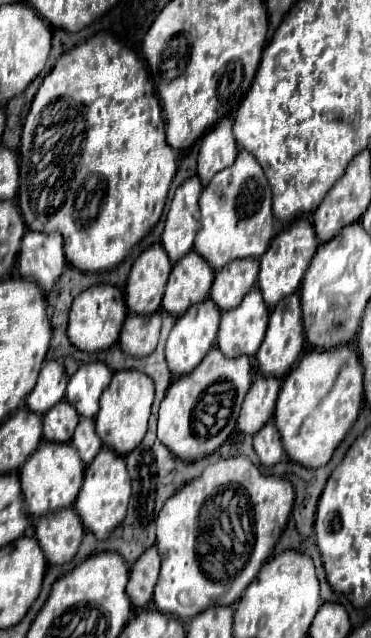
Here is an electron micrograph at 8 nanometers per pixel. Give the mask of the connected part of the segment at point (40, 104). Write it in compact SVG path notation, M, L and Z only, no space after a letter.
M97 33L97 35L89 37L87 41L83 41L81 45L73 47L71 51L63 53L59 57L59 61L55 63L55 67L51 69L51 73L43 79L43 83L41 83L41 87L39 87L33 103L31 103L31 109L25 117L25 123L23 123L19 157L21 157L21 163L19 163L19 167L21 167L19 207L21 207L21 213L23 213L27 227L33 231L43 231L43 233L59 231L63 235L63 241L65 241L65 257L79 271L107 271L107 269L117 267L127 257L127 253L159 221L163 207L165 207L169 185L171 185L173 175L177 171L177 157L175 157L175 151L165 141L165 121L163 121L161 105L157 101L157 93L153 89L153 83L149 81L147 67L135 51L131 51L125 43L121 43L117 37L113 37L109 33Z

